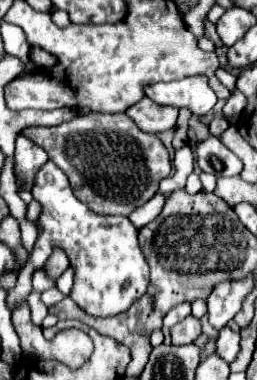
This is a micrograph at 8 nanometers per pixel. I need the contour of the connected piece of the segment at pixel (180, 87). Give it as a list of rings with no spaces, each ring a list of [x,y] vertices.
[[[188,76],[184,80],[174,80],[166,84],[158,82],[148,86],[144,94],[158,104],[170,104],[178,108],[188,106],[192,114],[198,114],[198,116],[208,114],[218,100],[206,76]]]

